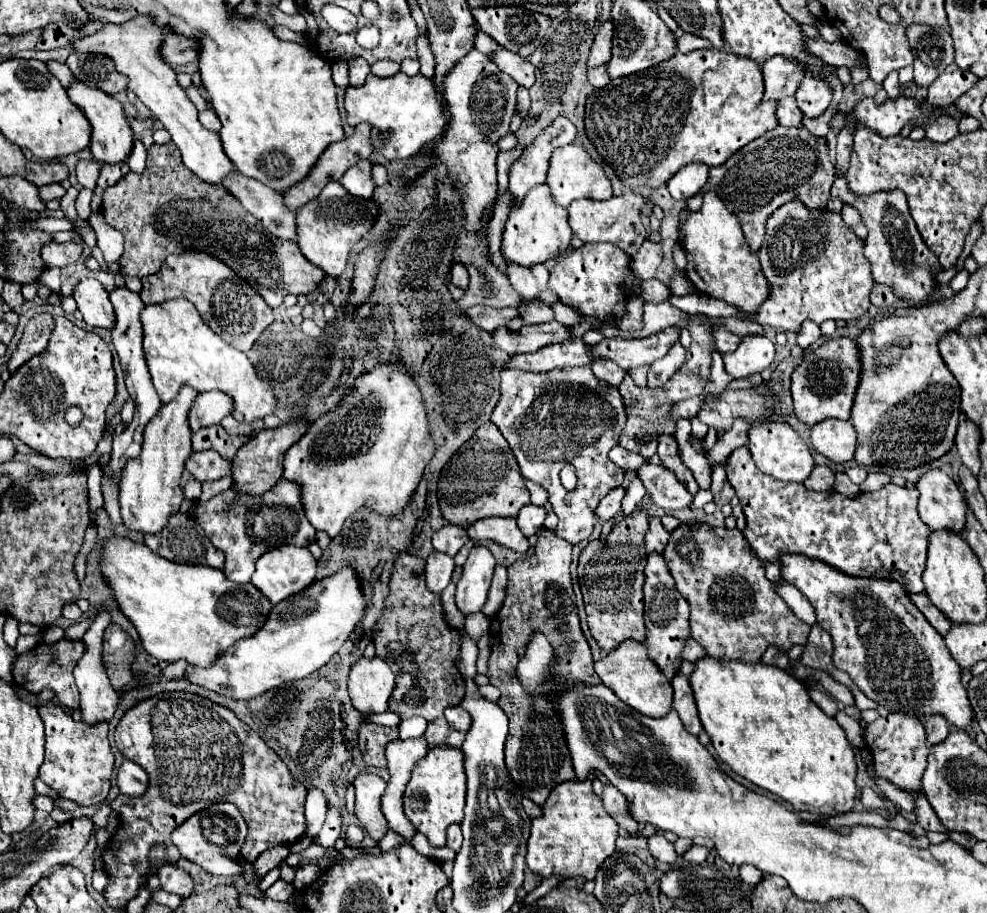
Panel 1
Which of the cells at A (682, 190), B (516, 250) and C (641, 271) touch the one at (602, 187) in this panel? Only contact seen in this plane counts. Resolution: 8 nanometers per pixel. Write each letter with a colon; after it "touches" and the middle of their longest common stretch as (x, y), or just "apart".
A: apart
B: touches (552, 197)
C: apart

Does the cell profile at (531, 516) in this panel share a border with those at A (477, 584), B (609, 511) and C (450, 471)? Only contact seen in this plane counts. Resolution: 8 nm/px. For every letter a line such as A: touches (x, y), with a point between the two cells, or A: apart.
A: apart
B: apart
C: touches (521, 508)

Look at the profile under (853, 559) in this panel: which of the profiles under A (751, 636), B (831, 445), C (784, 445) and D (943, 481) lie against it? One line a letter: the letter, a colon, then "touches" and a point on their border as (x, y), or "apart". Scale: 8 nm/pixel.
A: touches (750, 546)
B: apart
C: touches (766, 473)
D: touches (917, 510)

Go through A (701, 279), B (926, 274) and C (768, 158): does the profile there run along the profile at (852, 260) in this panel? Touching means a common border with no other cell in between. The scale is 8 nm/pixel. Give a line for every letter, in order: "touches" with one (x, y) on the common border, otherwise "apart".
A: touches (766, 280)
B: touches (868, 262)
C: touches (778, 208)

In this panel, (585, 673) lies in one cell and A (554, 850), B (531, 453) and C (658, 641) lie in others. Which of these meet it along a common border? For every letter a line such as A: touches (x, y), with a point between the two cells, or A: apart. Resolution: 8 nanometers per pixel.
A: touches (554, 788)
B: touches (563, 538)
C: apart

